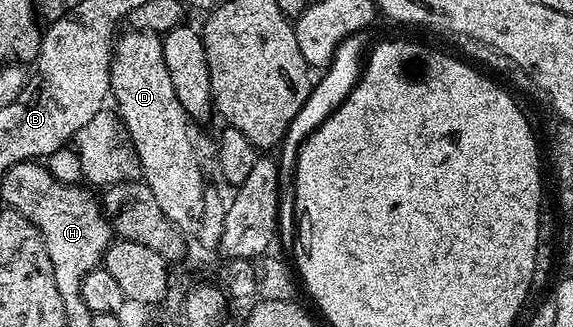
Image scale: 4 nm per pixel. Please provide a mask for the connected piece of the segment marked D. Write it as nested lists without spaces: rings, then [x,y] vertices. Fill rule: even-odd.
[[[129,29],[126,32],[122,39],[116,40],[113,64],[109,67],[111,99],[117,102],[115,111],[119,122],[137,155],[140,178],[155,193],[155,202],[167,213],[167,219],[189,233],[192,227],[194,230],[198,226],[207,190],[193,148],[193,135],[189,132],[191,120],[183,105],[179,105],[179,97],[175,97],[162,36],[151,31]]]

